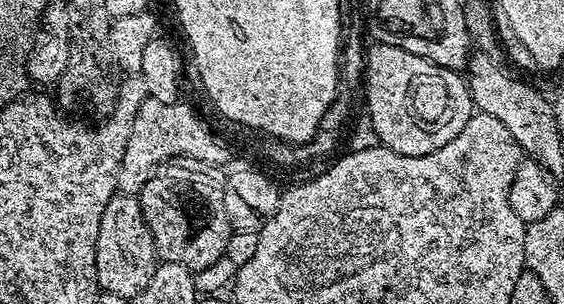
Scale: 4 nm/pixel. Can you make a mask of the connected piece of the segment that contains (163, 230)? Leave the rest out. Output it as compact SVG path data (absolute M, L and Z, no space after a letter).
M162 165L146 181L140 195L144 220L152 232L154 251L158 253L159 259L162 262L180 264L191 272L197 272L208 268L208 264L216 264L216 260L225 258L228 236L232 229L228 220L228 212L224 212L224 208L220 208L220 204L212 198L210 218L208 218L206 226L202 228L202 232L198 234L198 242L194 246L192 240L188 240L188 224L186 224L186 218L180 212L180 204L178 204L178 198L174 194L174 188L170 188L170 184L166 184L166 180L162 180L164 174L160 172L164 172Z

